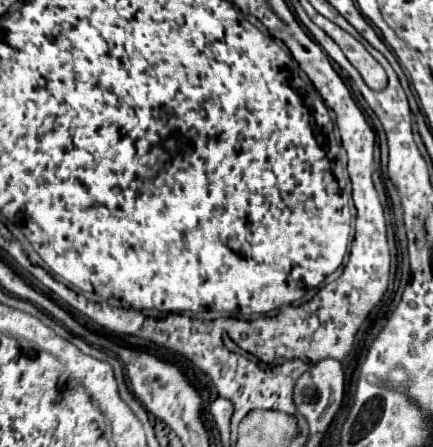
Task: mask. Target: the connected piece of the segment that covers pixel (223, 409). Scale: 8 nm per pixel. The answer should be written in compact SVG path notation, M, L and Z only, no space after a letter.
M216 399L210 403L210 413L216 419L216 427L230 427L230 419L232 419L232 411L234 405L230 405L228 399Z

